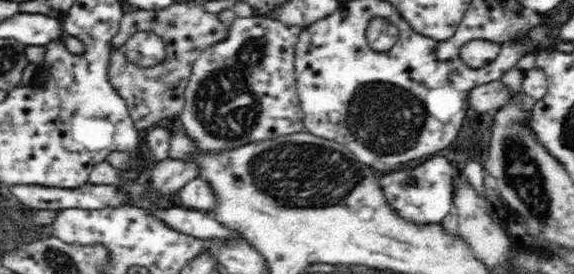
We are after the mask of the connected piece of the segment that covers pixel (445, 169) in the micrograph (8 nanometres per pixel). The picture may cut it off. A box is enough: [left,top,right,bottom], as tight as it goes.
[378,157,459,225]

